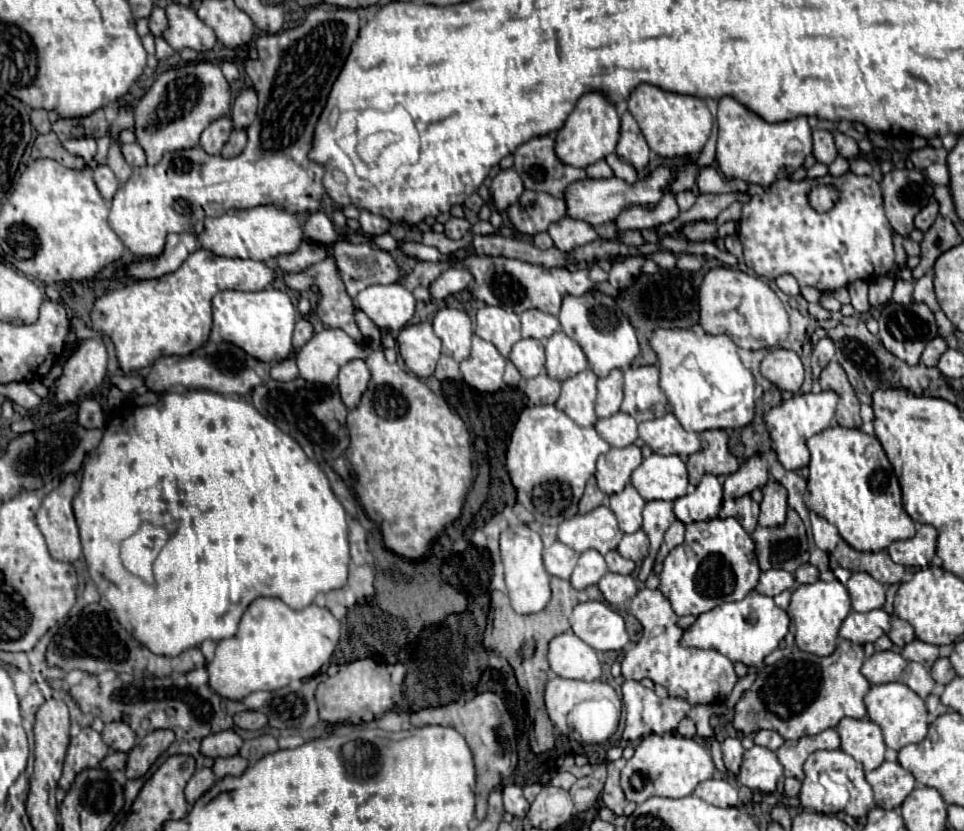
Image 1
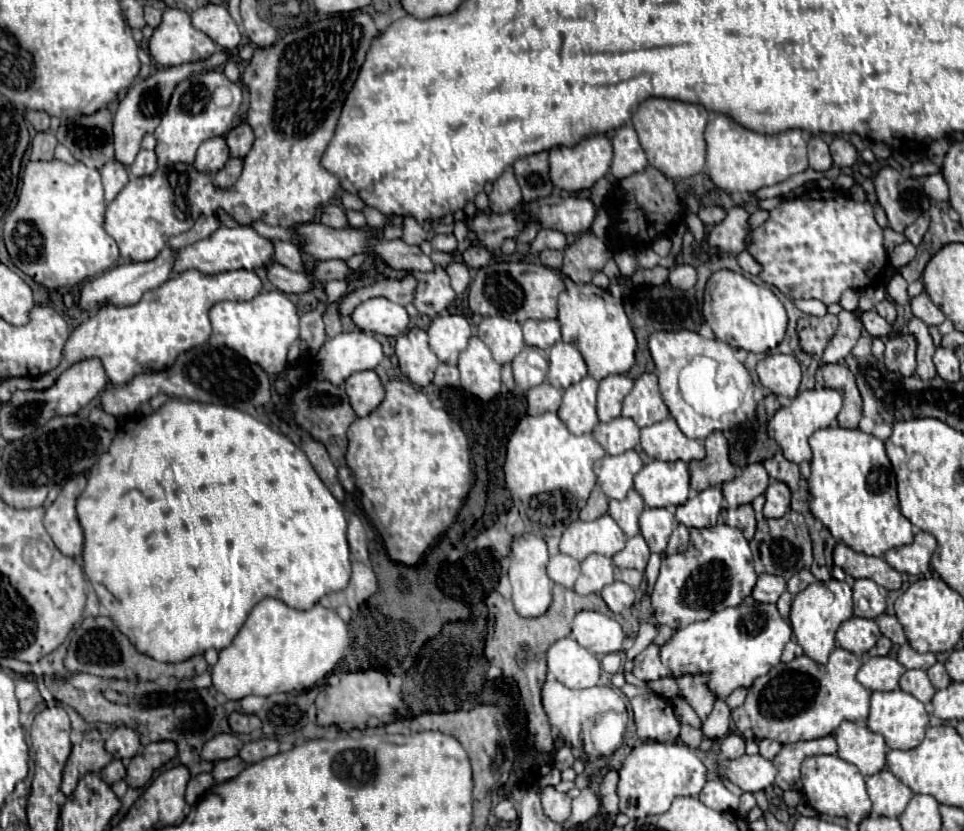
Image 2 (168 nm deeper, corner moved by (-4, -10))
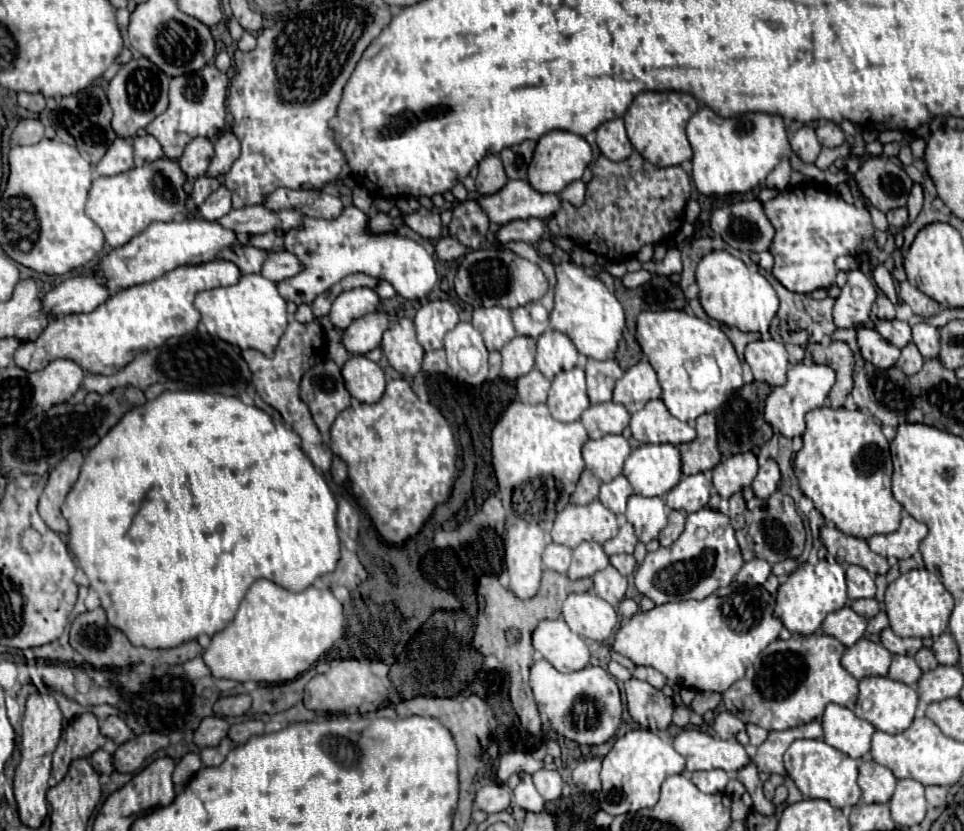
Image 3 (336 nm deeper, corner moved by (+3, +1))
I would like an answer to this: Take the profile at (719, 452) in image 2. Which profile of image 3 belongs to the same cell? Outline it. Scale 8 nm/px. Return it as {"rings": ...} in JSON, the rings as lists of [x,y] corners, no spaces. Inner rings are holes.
{"rings":[[[712,413],[700,415],[696,419],[696,431],[698,431],[698,435],[692,443],[680,445],[684,475],[694,475],[698,471],[714,469],[720,463],[714,415]]]}

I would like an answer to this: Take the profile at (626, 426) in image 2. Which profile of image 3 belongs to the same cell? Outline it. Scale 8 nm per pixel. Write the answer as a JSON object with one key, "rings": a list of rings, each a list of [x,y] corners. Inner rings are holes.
{"rings":[[[610,401],[610,403],[590,405],[582,413],[580,421],[588,431],[590,439],[600,439],[606,435],[620,435],[630,423],[630,413],[624,409],[624,405]]]}

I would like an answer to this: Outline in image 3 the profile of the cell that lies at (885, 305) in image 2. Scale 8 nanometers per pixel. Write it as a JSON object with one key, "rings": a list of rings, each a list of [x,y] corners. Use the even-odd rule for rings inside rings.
{"rings":[[[884,293],[878,295],[878,299],[872,307],[872,315],[880,317],[880,319],[894,319],[894,305],[890,303],[890,299]]]}

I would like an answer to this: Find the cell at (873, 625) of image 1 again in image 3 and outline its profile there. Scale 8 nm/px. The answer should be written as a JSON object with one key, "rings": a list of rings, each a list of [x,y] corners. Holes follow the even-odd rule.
{"rings":[[[842,607],[840,611],[830,613],[824,623],[822,629],[826,635],[836,637],[842,645],[852,647],[858,639],[862,639],[864,631],[866,631],[866,619],[862,615],[858,615],[852,607]]]}

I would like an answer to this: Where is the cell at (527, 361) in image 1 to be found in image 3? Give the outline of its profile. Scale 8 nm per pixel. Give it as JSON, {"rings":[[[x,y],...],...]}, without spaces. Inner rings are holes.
{"rings":[[[514,337],[504,345],[502,353],[502,375],[516,381],[524,373],[534,369],[536,361],[536,341],[532,337]]]}

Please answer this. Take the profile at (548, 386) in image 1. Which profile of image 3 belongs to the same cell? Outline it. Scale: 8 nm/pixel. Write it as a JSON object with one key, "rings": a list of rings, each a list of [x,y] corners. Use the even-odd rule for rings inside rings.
{"rings":[[[532,369],[516,383],[518,399],[522,403],[544,403],[548,397],[548,389],[550,389],[550,381],[538,369]]]}

